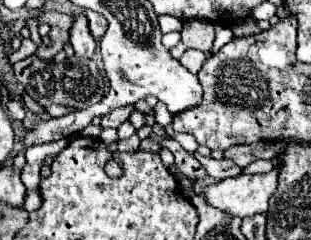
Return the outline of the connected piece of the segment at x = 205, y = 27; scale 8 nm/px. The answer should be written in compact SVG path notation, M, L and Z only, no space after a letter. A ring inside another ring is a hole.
M202 19L186 21L180 35L182 35L182 37L180 37L178 45L170 49L170 55L172 55L174 59L180 59L186 49L198 49L198 51L202 51L202 53L206 53L206 55L212 53L214 27L212 27L210 21L202 21Z

